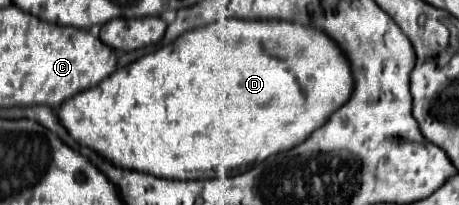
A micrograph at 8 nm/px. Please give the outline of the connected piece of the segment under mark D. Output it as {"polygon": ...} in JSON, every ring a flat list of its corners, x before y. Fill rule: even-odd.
{"polygon":[[220,19,206,27,198,27,186,31,170,45,160,47,154,53,140,57,138,61,116,69,108,79,98,83,96,87,74,95,64,101,60,107,60,121,68,129,68,133,80,143,96,149,100,155,110,159,118,167,136,169,142,173,150,173,164,179,210,179,210,177,232,177,236,173,244,173,254,163,264,161,270,155,290,151,298,143,302,143,316,127,328,121,332,111,338,111,352,91,352,71,348,71,348,59,344,59,344,51,332,43,324,35,324,31,316,31,314,27,300,27,300,23,284,23,278,19,256,21,256,19]]}

